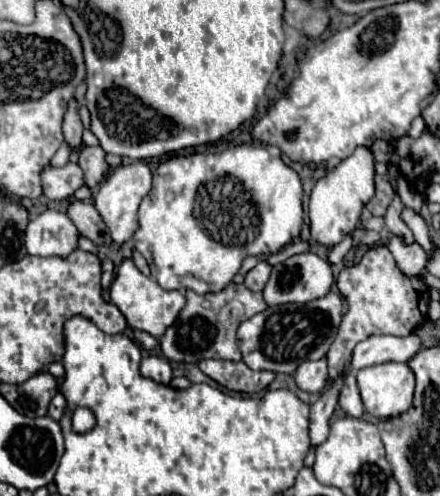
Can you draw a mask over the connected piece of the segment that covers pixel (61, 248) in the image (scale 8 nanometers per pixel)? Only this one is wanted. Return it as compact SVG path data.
M46 209L28 223L24 245L30 255L40 257L68 257L78 247L80 233L70 231L66 213Z

